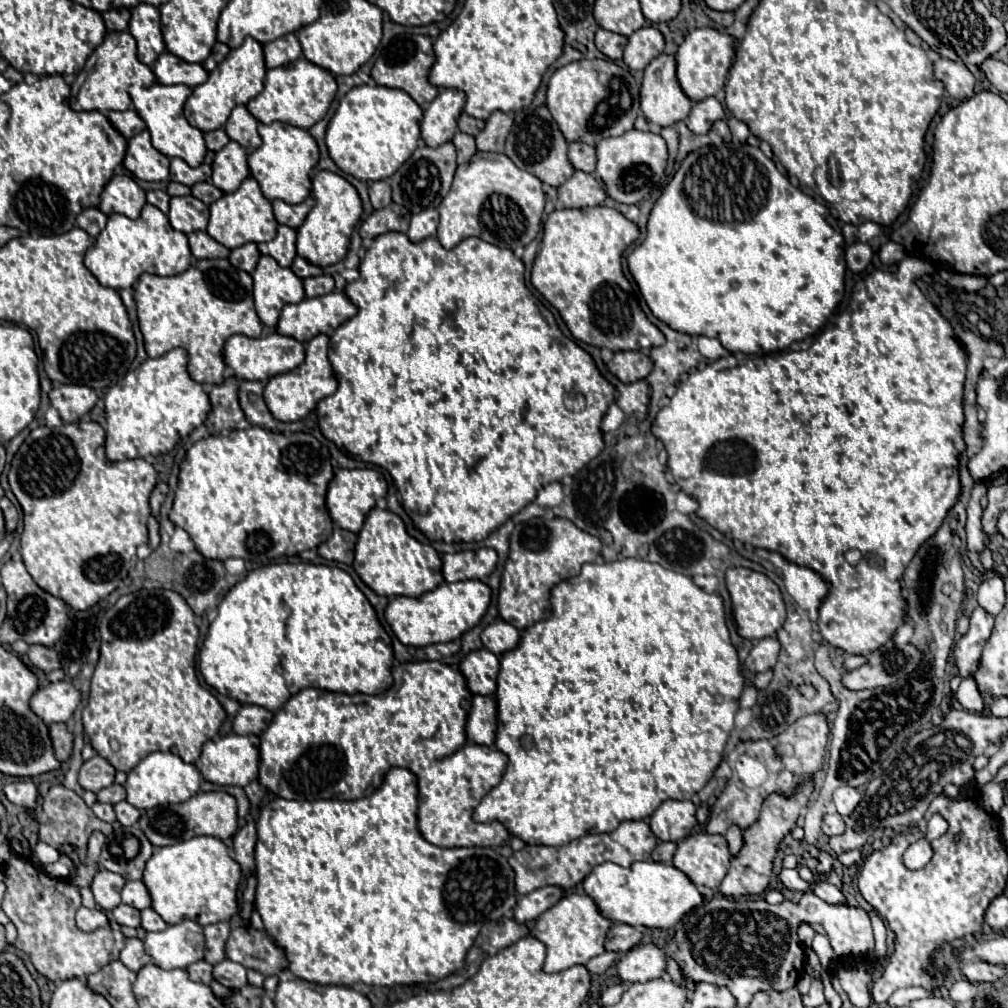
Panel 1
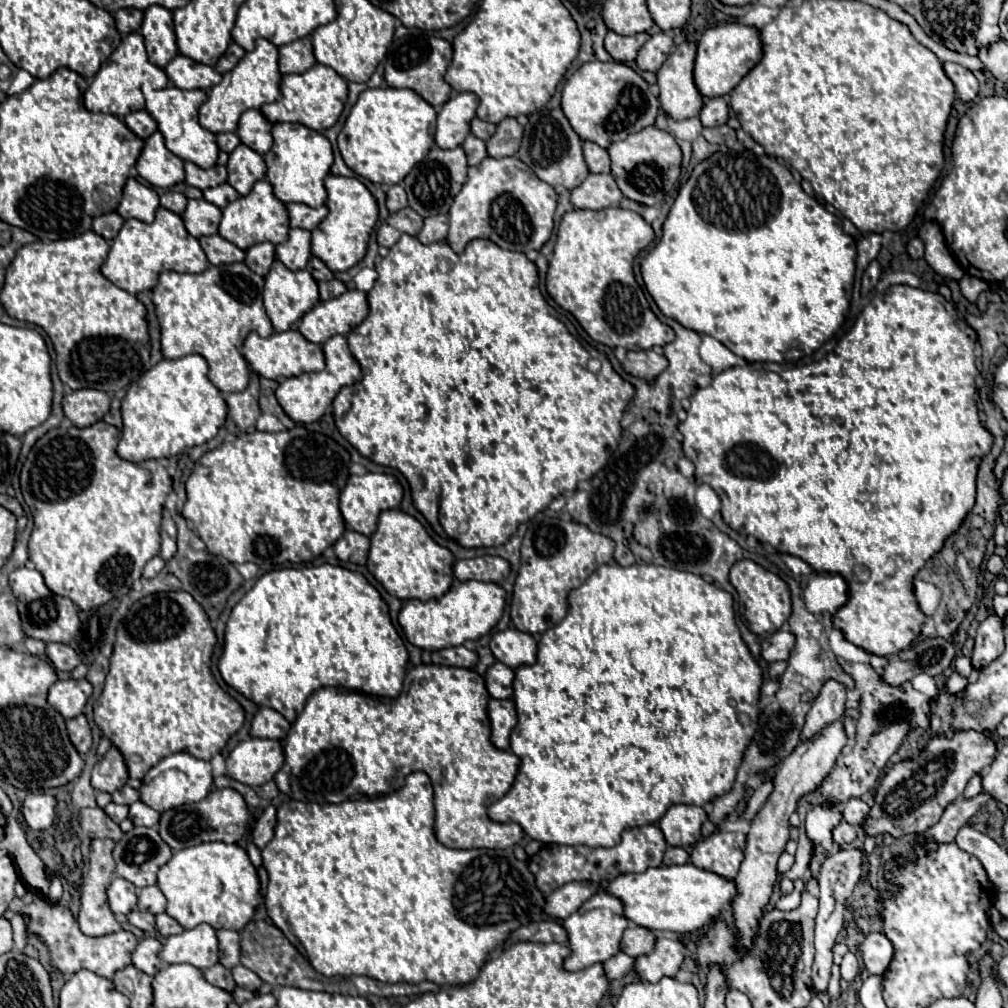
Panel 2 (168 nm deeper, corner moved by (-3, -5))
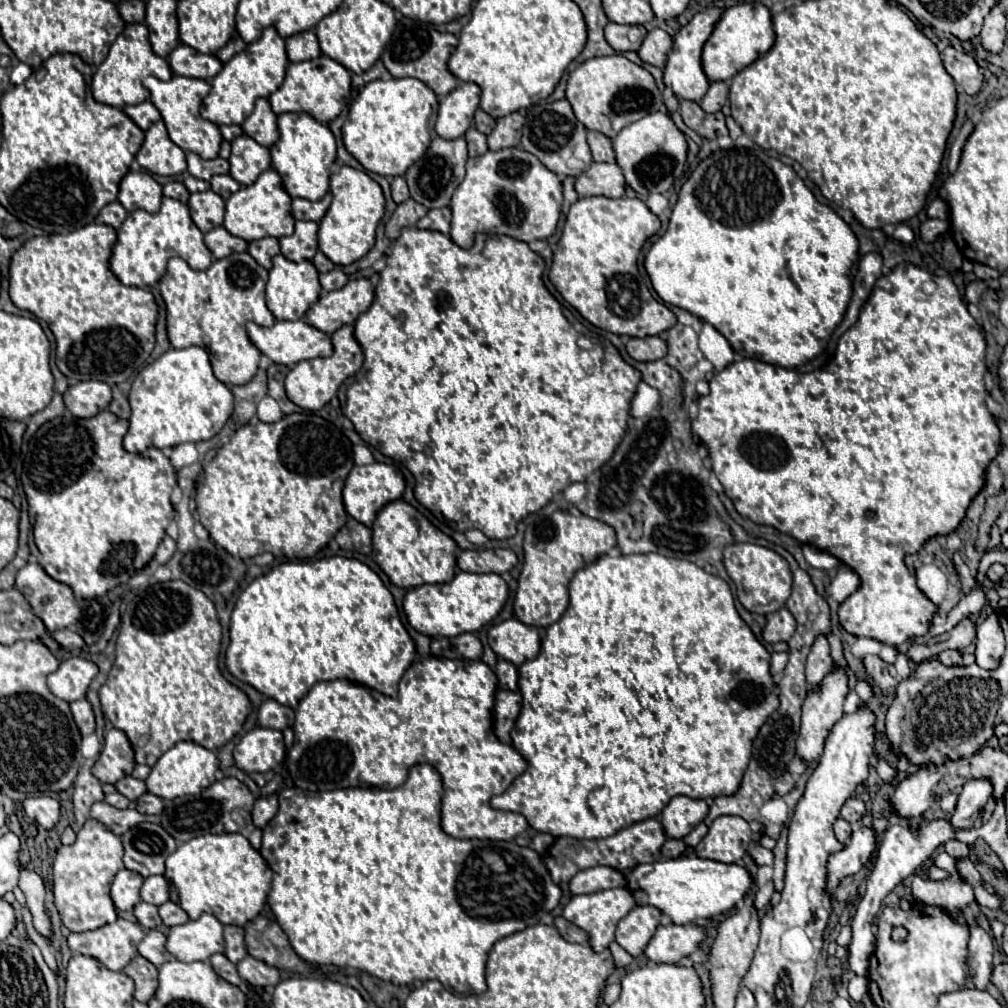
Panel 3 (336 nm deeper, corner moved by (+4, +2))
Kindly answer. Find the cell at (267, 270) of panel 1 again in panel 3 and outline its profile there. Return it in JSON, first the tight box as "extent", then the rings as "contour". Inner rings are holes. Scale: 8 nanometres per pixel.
{"extent":[266,254,322,320],"contour":[[[282,254],[274,256],[274,266],[270,270],[270,278],[266,284],[266,304],[270,312],[276,316],[276,320],[304,320],[306,310],[318,300],[322,288],[318,282],[318,270],[310,260],[304,260],[300,264],[286,260]]]}

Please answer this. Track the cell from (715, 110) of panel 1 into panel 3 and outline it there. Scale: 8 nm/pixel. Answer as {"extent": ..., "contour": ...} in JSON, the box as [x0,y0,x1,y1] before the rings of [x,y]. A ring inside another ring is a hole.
{"extent":[700,82,728,112],"contour":[[[712,82],[706,96],[702,98],[700,106],[704,112],[718,112],[728,100],[728,86],[726,82]]]}

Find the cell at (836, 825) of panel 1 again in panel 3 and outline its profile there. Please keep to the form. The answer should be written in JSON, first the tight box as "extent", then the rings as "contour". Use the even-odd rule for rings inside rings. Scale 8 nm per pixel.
{"extent":[834,818,852,844],"contour":[[[838,818],[836,824],[834,824],[834,832],[836,832],[836,838],[844,844],[844,842],[848,842],[848,838],[850,838],[850,834],[852,834],[852,828],[850,828],[850,824],[848,824],[846,820]]]}

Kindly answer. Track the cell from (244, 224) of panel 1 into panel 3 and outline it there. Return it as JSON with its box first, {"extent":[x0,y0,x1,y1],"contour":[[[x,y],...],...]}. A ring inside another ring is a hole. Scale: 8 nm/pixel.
{"extent":[224,168,294,242],"contour":[[[268,168],[258,176],[258,180],[252,186],[242,186],[236,194],[232,194],[226,200],[226,218],[224,218],[224,228],[232,234],[238,236],[246,242],[260,240],[266,236],[282,238],[290,236],[294,232],[294,216],[290,212],[290,194],[286,188],[282,188],[282,178],[274,168]]]}

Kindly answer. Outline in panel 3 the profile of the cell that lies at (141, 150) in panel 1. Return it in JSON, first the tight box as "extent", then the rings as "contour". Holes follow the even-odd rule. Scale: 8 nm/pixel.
{"extent":[136,120,186,176],"contour":[[[162,120],[152,124],[146,132],[146,140],[136,160],[142,168],[160,176],[176,176],[186,170],[186,154],[170,140]]]}

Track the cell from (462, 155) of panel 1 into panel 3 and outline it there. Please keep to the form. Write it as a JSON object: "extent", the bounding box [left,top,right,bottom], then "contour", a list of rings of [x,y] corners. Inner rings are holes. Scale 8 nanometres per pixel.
{"extent":[466,126,488,158],"contour":[[[474,126],[466,132],[466,142],[468,142],[468,154],[474,158],[474,156],[482,156],[482,152],[488,150],[488,144],[486,144],[486,136],[482,132],[478,132]]]}

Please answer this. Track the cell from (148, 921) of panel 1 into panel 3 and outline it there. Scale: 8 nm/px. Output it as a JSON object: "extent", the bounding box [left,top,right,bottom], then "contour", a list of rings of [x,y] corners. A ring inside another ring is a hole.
{"extent":[160,902,190,926],"contour":[[[166,902],[160,906],[160,916],[162,916],[162,922],[166,926],[176,926],[176,924],[186,924],[190,918],[188,914],[176,904],[176,902]]]}

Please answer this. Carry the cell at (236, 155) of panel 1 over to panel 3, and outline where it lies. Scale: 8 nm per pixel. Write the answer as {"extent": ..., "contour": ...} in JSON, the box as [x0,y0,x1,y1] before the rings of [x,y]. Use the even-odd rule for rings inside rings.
{"extent":[230,134,270,186],"contour":[[[242,134],[232,142],[230,154],[230,176],[242,186],[254,184],[254,180],[268,170],[270,164],[270,148],[258,144],[250,136]]]}

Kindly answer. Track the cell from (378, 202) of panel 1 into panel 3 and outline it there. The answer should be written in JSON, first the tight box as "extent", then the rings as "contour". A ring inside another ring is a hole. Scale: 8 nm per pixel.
{"extent":[392,176,410,204],"contour":[[[396,176],[392,180],[392,198],[396,204],[404,202],[410,198],[410,192],[408,192],[408,184],[406,184],[406,178],[404,176]]]}

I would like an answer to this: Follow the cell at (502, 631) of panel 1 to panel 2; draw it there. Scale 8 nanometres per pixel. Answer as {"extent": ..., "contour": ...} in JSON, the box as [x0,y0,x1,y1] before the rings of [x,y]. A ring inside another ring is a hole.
{"extent":[489,629,537,669],"contour":[[[517,629],[497,631],[491,637],[489,647],[497,661],[513,669],[519,665],[531,665],[537,659],[537,641],[529,633]]]}

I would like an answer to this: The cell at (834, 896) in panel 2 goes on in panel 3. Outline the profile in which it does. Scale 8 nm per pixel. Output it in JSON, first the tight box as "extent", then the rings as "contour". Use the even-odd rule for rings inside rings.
{"extent":[828,826,876,894],"contour":[[[860,826],[858,830],[854,830],[844,850],[836,852],[828,860],[828,892],[834,894],[836,888],[840,886],[840,880],[844,880],[846,876],[858,872],[864,864],[868,864],[874,850],[876,850],[874,828]]]}

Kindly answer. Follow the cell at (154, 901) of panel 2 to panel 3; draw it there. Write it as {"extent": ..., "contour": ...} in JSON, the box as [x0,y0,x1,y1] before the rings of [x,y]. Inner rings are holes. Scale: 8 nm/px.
{"extent":[140,876,170,906],"contour":[[[150,876],[150,878],[146,878],[140,896],[142,896],[144,902],[154,904],[154,906],[160,906],[160,904],[168,902],[170,900],[168,880],[164,876]]]}

